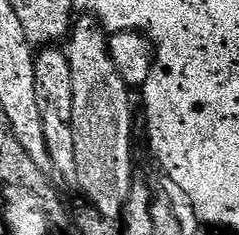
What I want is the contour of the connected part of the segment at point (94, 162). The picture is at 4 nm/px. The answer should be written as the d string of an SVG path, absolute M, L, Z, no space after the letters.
M81 16L74 21L67 39L67 53L71 64L71 82L75 84L75 112L73 131L75 132L76 183L89 197L88 205L101 213L104 218L120 219L131 196L135 181L133 175L133 102L129 99L131 87L125 83L111 58L109 34L93 16Z

